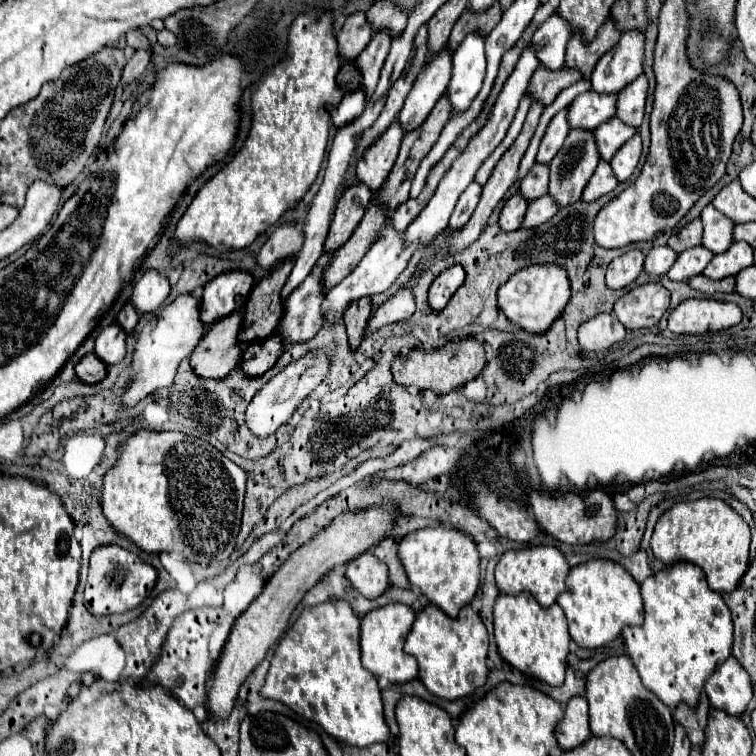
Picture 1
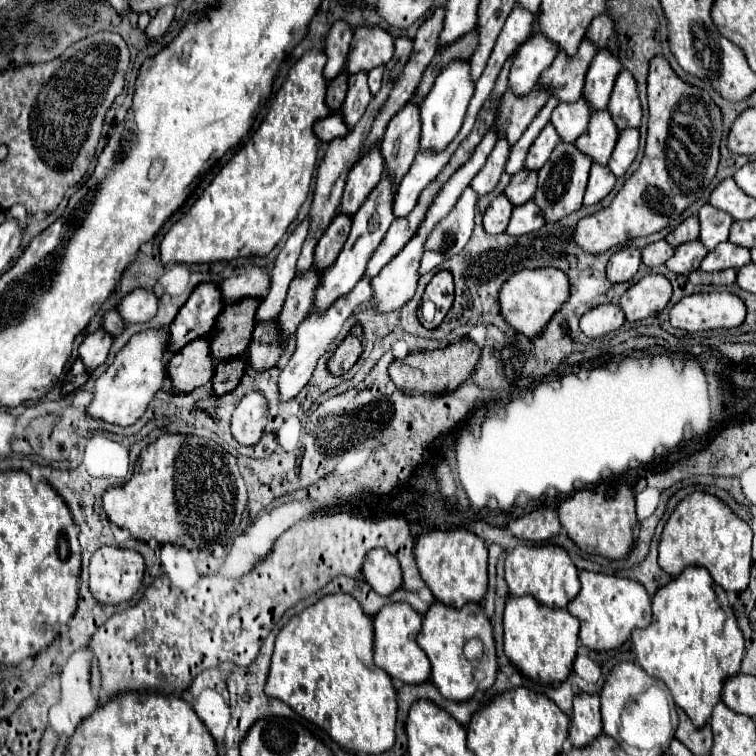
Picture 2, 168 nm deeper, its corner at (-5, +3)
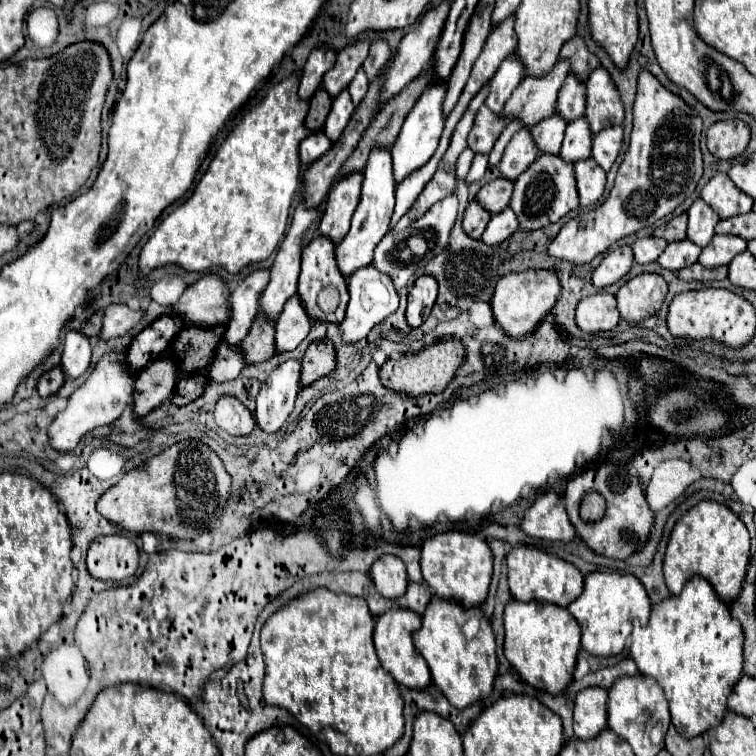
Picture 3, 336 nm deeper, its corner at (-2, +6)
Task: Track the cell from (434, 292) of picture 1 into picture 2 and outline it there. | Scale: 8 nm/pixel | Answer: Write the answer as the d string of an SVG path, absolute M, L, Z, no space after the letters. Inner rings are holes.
M438 271L432 277L432 281L426 285L422 299L428 299L428 301L432 301L436 305L436 317L432 321L426 321L422 317L422 307L418 307L418 319L426 329L436 329L444 321L444 317L446 317L448 309L452 307L452 301L454 301L452 273L450 271Z

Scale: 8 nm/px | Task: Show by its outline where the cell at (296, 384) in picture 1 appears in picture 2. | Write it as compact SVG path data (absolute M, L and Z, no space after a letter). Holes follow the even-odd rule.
M250 391L244 399L236 405L230 421L232 437L242 445L256 445L262 437L266 425L266 399L258 391Z

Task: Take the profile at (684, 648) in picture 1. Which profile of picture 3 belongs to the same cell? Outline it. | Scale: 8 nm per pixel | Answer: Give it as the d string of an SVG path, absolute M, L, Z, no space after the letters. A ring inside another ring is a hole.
M703 576L687 580L681 594L655 604L645 628L635 622L629 650L639 672L661 682L673 724L685 738L705 734L723 720L727 696L743 674L743 630Z

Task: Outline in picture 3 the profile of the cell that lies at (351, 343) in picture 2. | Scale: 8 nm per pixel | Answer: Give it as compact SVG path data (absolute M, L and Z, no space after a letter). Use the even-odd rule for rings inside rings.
M329 340L313 342L303 354L303 384L311 384L323 376L329 376L337 368L337 352Z

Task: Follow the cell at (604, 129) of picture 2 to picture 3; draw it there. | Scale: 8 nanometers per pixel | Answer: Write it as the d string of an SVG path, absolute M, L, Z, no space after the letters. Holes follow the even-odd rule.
M587 118L569 122L565 130L565 140L561 146L561 158L569 162L587 160L591 158L591 144L593 144L593 132Z

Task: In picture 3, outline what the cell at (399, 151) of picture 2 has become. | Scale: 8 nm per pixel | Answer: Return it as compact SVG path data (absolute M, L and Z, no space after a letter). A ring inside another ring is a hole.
M377 146L371 150L367 166L365 166L365 182L359 206L351 220L351 230L343 238L341 244L337 244L337 266L343 276L353 274L361 266L369 266L373 262L373 250L379 244L379 240L389 232L389 220L395 208L395 178L393 178L393 158L391 148Z

